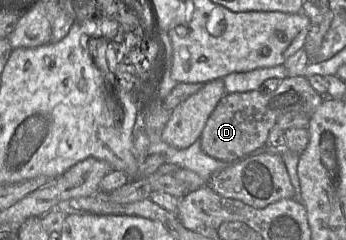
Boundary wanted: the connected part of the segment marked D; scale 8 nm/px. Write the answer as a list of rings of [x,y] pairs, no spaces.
[[[303,76],[282,79],[277,89],[269,94],[259,90],[226,93],[205,124],[199,139],[201,148],[214,159],[233,163],[267,145],[269,132],[282,114],[303,112],[310,117],[323,100],[324,96],[318,94]]]

